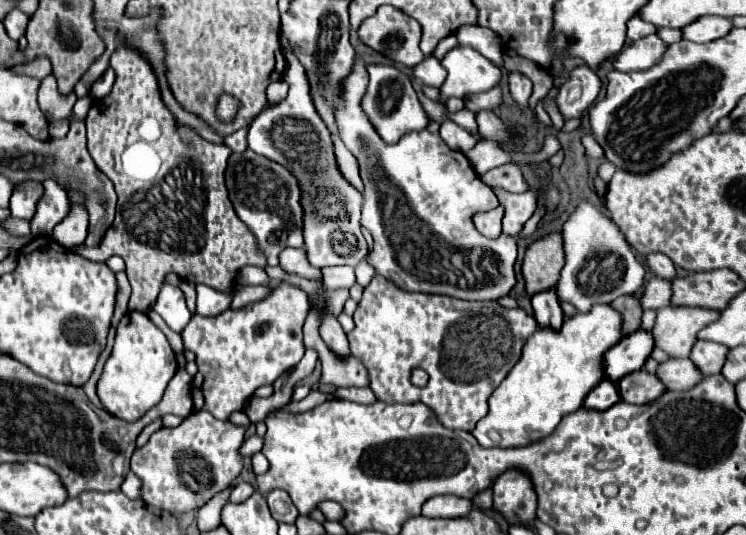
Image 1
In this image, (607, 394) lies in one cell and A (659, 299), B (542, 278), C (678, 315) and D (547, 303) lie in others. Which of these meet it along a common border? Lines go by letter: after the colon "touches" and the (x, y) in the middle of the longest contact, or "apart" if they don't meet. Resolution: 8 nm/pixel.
A: apart
B: apart
C: apart
D: apart

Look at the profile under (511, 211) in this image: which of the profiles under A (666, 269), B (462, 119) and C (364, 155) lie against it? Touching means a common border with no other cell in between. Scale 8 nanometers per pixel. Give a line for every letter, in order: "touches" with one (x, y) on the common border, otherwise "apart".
A: apart
B: apart
C: touches (496, 195)

